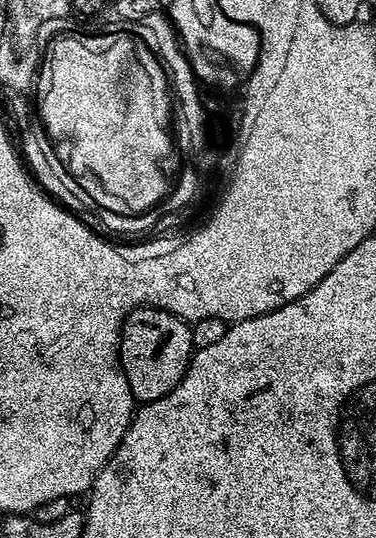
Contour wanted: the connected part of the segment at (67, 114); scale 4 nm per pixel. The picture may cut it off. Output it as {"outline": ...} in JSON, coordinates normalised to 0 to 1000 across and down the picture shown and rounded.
{"outline":[[[324,61],[324,67],[314,63],[314,67],[287,65],[287,71],[261,71],[261,74],[250,74],[250,86],[229,82],[229,78],[197,78],[197,74],[160,78],[149,86],[144,100],[138,100],[138,141],[133,141],[133,119],[128,119],[128,130],[117,138],[112,175],[117,175],[112,178],[117,182],[112,204],[117,204],[117,219],[128,227],[117,243],[138,264],[146,283],[170,305],[173,314],[189,323],[197,336],[237,361],[247,377],[263,388],[285,390],[303,401],[316,401],[316,398],[324,401],[362,401],[396,396],[402,387],[418,385],[431,375],[426,372],[439,364],[452,338],[452,305],[463,283],[457,257],[447,249],[452,208],[457,210],[457,175],[426,113],[420,113],[407,95],[388,97],[367,78],[335,71],[330,61]]]}

